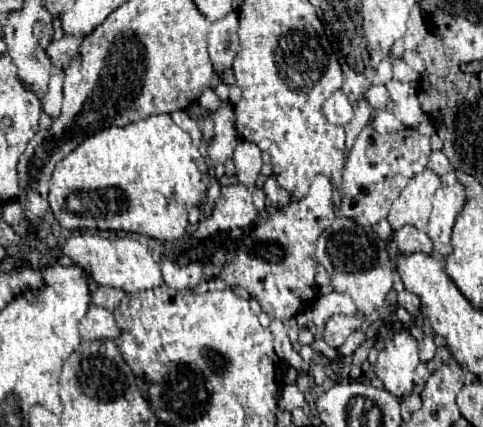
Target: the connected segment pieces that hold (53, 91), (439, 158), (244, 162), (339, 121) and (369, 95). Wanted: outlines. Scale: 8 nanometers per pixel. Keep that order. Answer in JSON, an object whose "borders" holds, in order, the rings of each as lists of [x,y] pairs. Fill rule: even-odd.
{"borders":[[[[57,72],[51,76],[47,94],[43,98],[43,110],[51,116],[57,118],[61,114],[61,86],[63,86],[63,72]]],[[[433,152],[427,162],[427,168],[431,168],[437,176],[443,176],[451,170],[451,162],[447,160],[447,156],[443,152]]],[[[239,140],[239,144],[237,144],[231,160],[233,160],[235,176],[237,176],[239,184],[243,184],[245,188],[249,188],[249,192],[253,194],[255,208],[265,210],[265,196],[255,186],[255,182],[259,178],[259,170],[261,170],[261,152],[259,152],[259,148],[255,144],[247,142],[247,140]]],[[[343,90],[333,92],[325,102],[323,102],[323,116],[327,122],[337,124],[337,126],[347,126],[349,120],[353,118],[353,104],[345,96]]],[[[375,84],[375,86],[369,86],[369,90],[365,92],[365,98],[369,102],[371,108],[385,108],[385,102],[387,102],[387,90],[383,84]]]]}

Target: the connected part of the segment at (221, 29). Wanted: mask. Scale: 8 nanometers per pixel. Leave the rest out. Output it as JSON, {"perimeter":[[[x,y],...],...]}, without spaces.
{"perimeter":[[[227,14],[225,18],[211,22],[207,42],[209,42],[207,52],[215,70],[221,72],[223,78],[231,84],[233,82],[231,62],[237,54],[237,16]]]}

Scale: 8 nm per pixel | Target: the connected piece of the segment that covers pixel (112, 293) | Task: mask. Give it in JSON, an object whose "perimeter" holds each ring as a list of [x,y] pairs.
{"perimeter":[[[99,286],[95,292],[91,292],[91,302],[95,306],[103,306],[107,310],[113,310],[121,298],[123,298],[123,290],[117,290],[117,288],[105,288],[105,286]]]}

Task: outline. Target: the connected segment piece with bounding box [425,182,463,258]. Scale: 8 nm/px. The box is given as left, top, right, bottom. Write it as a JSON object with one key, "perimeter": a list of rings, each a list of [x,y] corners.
{"perimeter":[[[457,182],[455,186],[441,186],[435,196],[433,196],[433,210],[429,218],[429,226],[425,228],[425,234],[431,238],[435,252],[439,256],[449,256],[451,246],[449,246],[449,234],[453,228],[453,222],[461,210],[461,184]]]}

